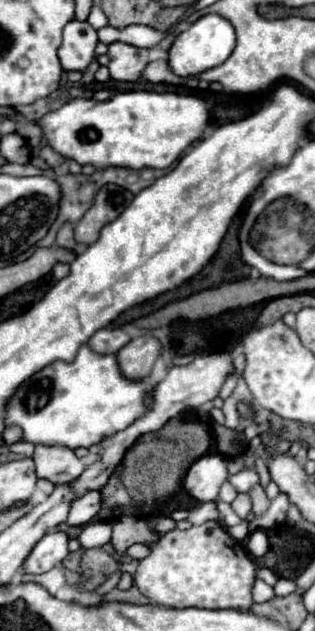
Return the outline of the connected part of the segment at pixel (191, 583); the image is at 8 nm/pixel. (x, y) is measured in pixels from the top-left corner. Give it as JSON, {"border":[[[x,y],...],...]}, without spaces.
{"border":[[[205,522],[201,526],[193,526],[189,530],[173,530],[163,534],[161,542],[151,548],[151,554],[139,562],[135,584],[143,596],[147,596],[153,604],[163,604],[167,608],[233,608],[233,610],[247,610],[251,600],[251,588],[255,582],[255,564],[247,558],[247,550],[241,542],[231,538],[217,522]]]}

